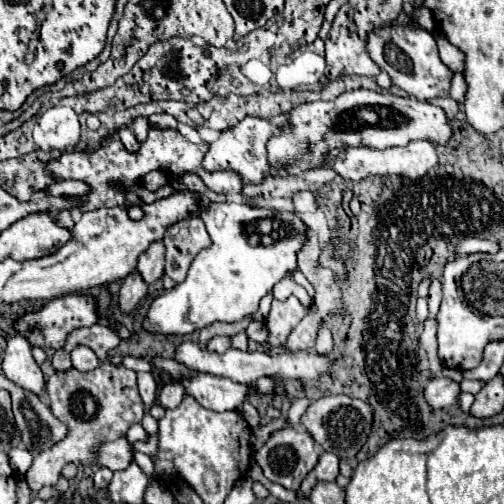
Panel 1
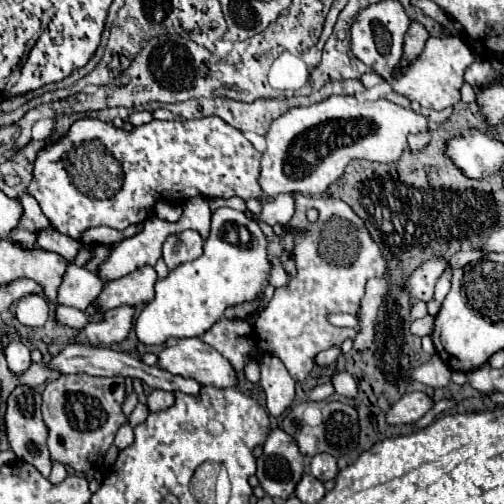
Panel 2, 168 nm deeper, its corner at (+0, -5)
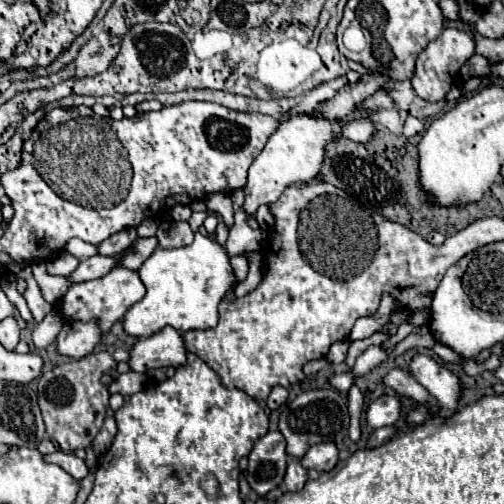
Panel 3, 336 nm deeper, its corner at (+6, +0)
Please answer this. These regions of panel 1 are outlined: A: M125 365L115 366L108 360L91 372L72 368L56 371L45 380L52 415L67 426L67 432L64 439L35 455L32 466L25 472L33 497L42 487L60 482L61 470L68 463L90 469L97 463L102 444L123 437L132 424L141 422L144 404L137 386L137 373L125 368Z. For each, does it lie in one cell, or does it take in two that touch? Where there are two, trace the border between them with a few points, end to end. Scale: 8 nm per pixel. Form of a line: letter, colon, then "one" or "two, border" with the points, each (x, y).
A: one

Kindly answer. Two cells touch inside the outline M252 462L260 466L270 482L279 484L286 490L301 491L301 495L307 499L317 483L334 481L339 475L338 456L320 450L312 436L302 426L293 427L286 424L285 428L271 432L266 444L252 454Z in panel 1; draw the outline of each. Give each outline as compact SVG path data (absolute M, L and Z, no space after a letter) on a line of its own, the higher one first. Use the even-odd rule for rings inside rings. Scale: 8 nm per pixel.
M286 424L285 428L270 433L268 441L258 451L252 454L252 462L255 462L263 470L264 476L274 484L279 484L286 490L299 491L302 482L309 472L314 469L320 448L316 445L312 436L302 426L293 427Z
M320 450L320 457L314 469L309 472L308 476L302 482L301 495L308 499L310 491L317 483L323 481L334 481L339 475L339 458L332 452Z

